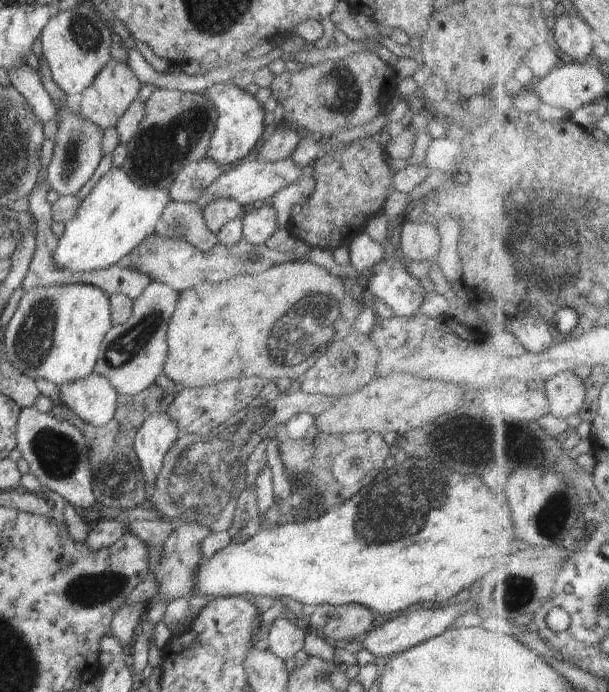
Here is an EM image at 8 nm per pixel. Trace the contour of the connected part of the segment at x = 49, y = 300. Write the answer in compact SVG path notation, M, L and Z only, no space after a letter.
M82 283L33 288L23 294L6 326L4 358L32 380L42 379L59 385L83 379L94 371L101 342L112 327L109 299L100 287Z

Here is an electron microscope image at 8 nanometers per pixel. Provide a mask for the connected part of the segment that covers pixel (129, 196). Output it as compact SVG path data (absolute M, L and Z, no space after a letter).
M111 166L99 179L93 189L86 193L86 198L78 206L75 215L65 222L65 232L59 238L57 247L53 252L53 259L62 270L73 273L95 271L123 263L124 258L133 251L146 238L152 235L154 225L161 219L164 209L171 201L169 192L161 188L146 188L134 184L120 167Z

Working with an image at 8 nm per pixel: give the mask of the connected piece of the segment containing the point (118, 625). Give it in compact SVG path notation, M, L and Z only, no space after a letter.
M130 603L122 605L114 613L111 622L111 636L120 640L126 654L131 652L136 633L141 626L140 620L143 618L143 611L147 605L146 603Z

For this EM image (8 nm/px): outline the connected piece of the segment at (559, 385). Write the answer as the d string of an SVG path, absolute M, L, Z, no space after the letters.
M573 370L564 371L546 382L547 397L554 417L566 421L578 414L586 402L586 384Z

